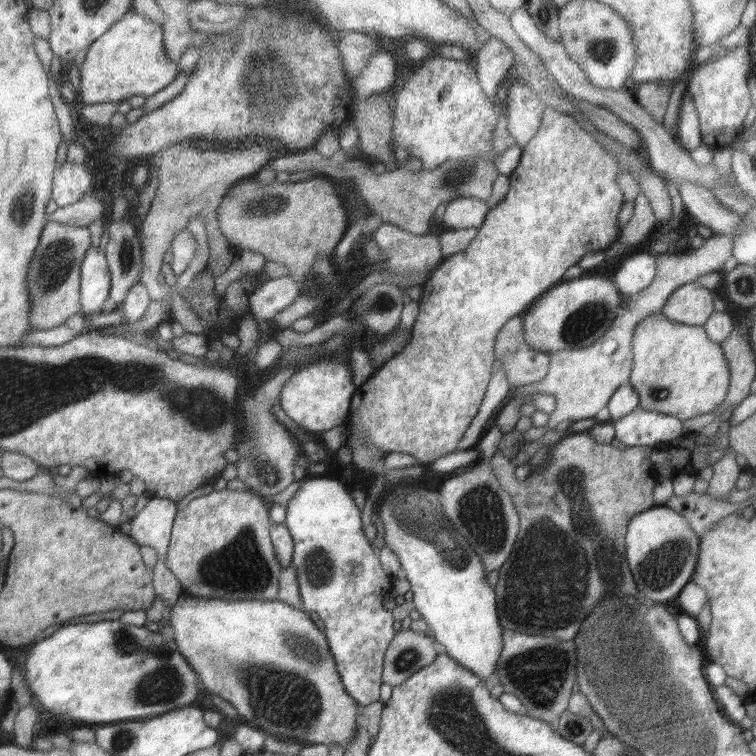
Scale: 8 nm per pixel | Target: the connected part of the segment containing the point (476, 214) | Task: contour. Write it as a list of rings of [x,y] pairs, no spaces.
[[[456,198],[447,203],[442,223],[450,229],[482,227],[491,208],[486,201],[475,198]]]

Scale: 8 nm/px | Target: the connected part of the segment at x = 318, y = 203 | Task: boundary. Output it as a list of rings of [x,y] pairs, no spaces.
[[[258,176],[247,177],[229,190],[220,205],[219,219],[222,233],[231,241],[233,247],[241,252],[253,251],[264,254],[268,261],[282,262],[298,280],[301,290],[308,282],[308,276],[315,271],[315,263],[321,255],[332,257],[342,242],[348,222],[348,211],[342,196],[336,192],[336,184],[326,178],[314,178],[305,182],[292,182],[282,176],[273,183],[262,183]]]

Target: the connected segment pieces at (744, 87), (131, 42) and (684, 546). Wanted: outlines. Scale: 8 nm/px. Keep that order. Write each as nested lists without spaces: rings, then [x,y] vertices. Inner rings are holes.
[[[749,45],[726,50],[726,55],[717,61],[710,59],[694,73],[686,90],[692,93],[696,111],[700,115],[702,142],[712,150],[732,146],[743,130],[744,118],[753,105],[747,75],[752,70],[752,55]]]
[[[130,11],[104,36],[89,47],[87,61],[82,68],[80,88],[86,105],[105,102],[130,101],[136,95],[154,96],[168,88],[178,76],[178,61],[166,51],[166,30],[138,11]]]
[[[656,505],[633,516],[625,544],[626,560],[643,599],[670,604],[691,581],[698,562],[700,536],[692,530],[691,522],[674,509]]]

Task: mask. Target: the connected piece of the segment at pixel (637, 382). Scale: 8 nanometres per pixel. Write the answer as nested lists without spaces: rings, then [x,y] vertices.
[[[661,312],[644,317],[632,336],[634,367],[629,383],[639,394],[639,406],[688,420],[712,413],[726,400],[730,370],[721,344],[714,342],[703,326],[674,322]]]

